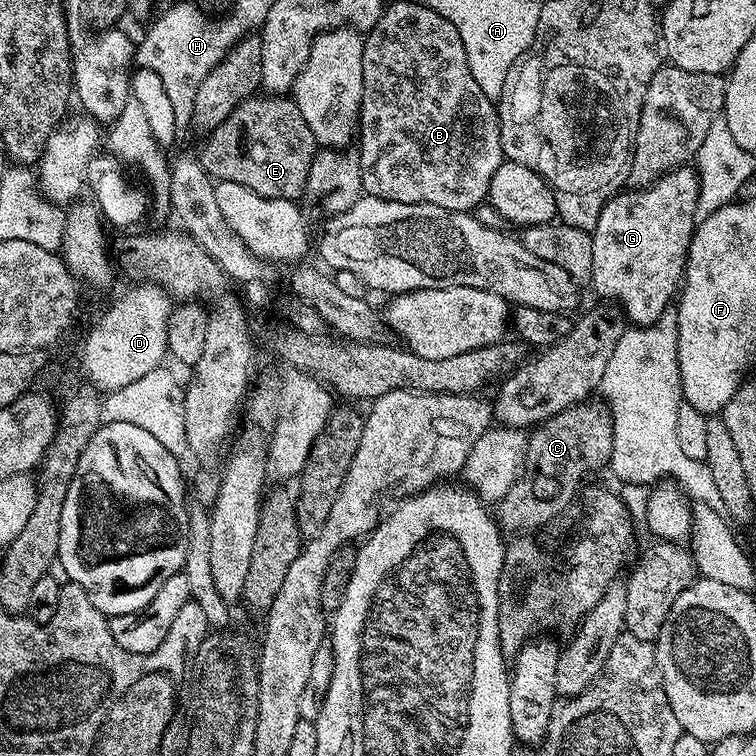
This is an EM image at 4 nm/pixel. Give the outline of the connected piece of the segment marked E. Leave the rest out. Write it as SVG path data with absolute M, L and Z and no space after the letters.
M284 94L249 96L236 107L230 118L226 118L226 122L207 133L203 140L198 159L213 181L238 182L238 186L246 186L246 190L254 190L254 194L262 194L262 198L293 202L299 201L305 193L306 178L318 151L314 133L310 126L306 126L306 118L302 118L302 110L298 110L295 100Z

